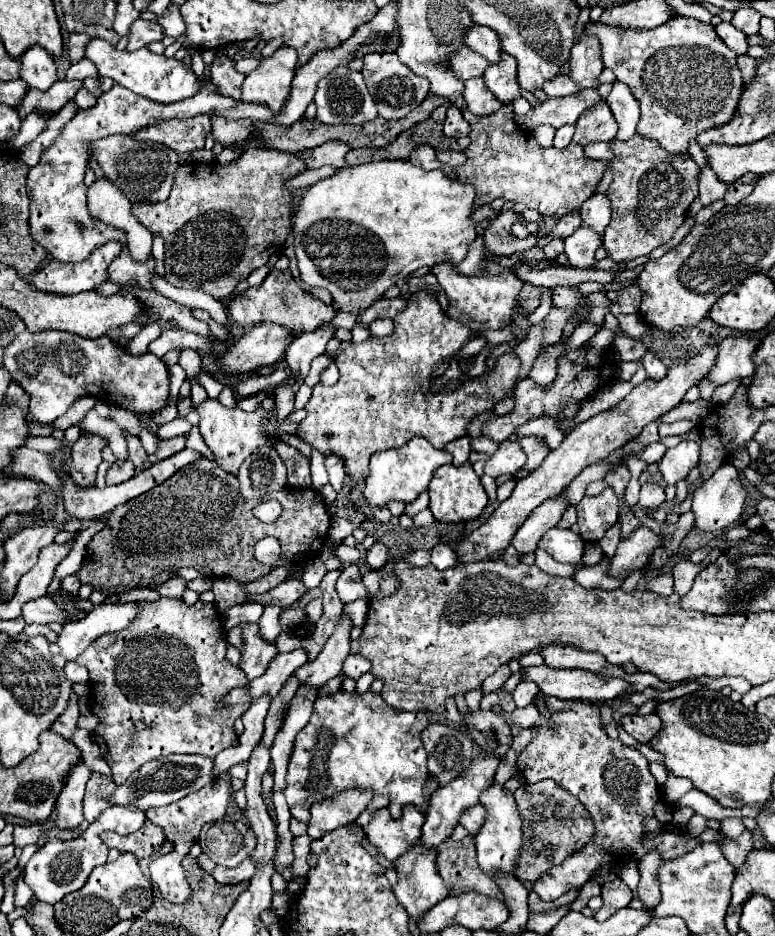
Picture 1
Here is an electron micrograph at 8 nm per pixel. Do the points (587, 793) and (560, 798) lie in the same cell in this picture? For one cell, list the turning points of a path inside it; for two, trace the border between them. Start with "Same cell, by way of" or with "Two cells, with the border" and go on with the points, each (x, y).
Two cells, with the border (524, 782), (536, 784), (544, 779), (554, 780), (559, 786), (565, 788), (567, 792), (576, 796), (589, 811), (594, 822), (595, 835), (579, 851)

